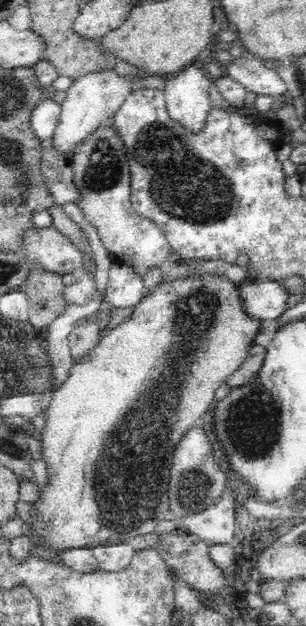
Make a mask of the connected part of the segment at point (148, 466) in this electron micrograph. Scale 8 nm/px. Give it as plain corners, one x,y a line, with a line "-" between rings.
206,273
205,275
188,275
188,277
178,277
178,279
163,279
143,297
132,309
132,313
118,323
116,327
108,329
100,334
97,342
88,350
88,353
80,357
80,361
73,361
69,375
56,386
52,399
50,399
45,409
46,419
39,427
42,432
40,437
40,455
48,470
48,481
46,485
40,487
40,493
36,501
30,503
34,521
30,521
29,533
40,537
38,543
31,547
36,557
45,564
62,565
61,556
74,549
95,550
98,545
126,544
129,539
134,539
138,535
146,535
155,531
156,526
171,517
169,501
169,485
171,477
171,463
173,453
180,438
186,431
192,429
196,424
196,419
206,413
206,409
213,405
216,400
214,395
220,385
227,383
230,375
235,373
249,355
250,348
254,345
256,335
261,333
262,320
250,316
244,308
244,298
240,296
240,289
243,283
236,283
226,279
222,273

